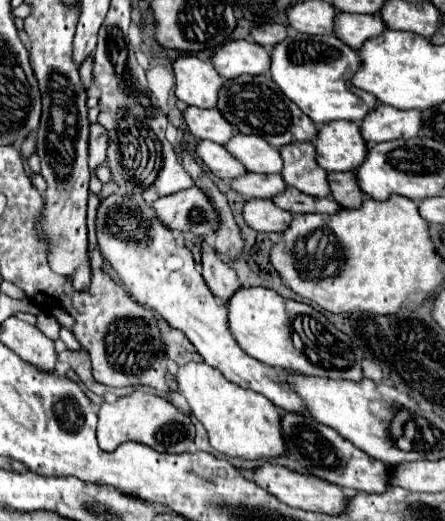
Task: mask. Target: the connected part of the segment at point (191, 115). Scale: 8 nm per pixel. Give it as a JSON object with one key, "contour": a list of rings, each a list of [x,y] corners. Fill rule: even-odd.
{"contour":[[[187,106],[181,114],[183,114],[183,120],[189,132],[199,140],[211,140],[217,144],[225,144],[231,136],[237,134],[237,130],[221,116],[217,108],[205,110],[205,108]]]}

